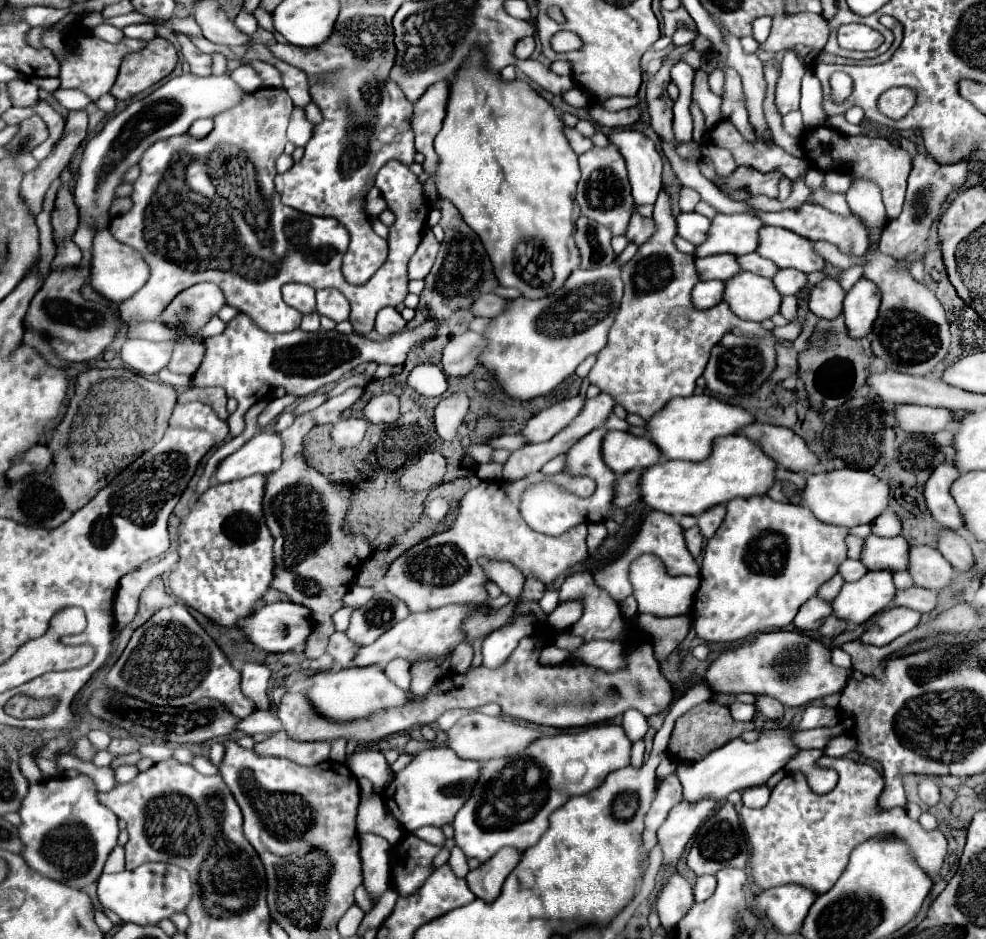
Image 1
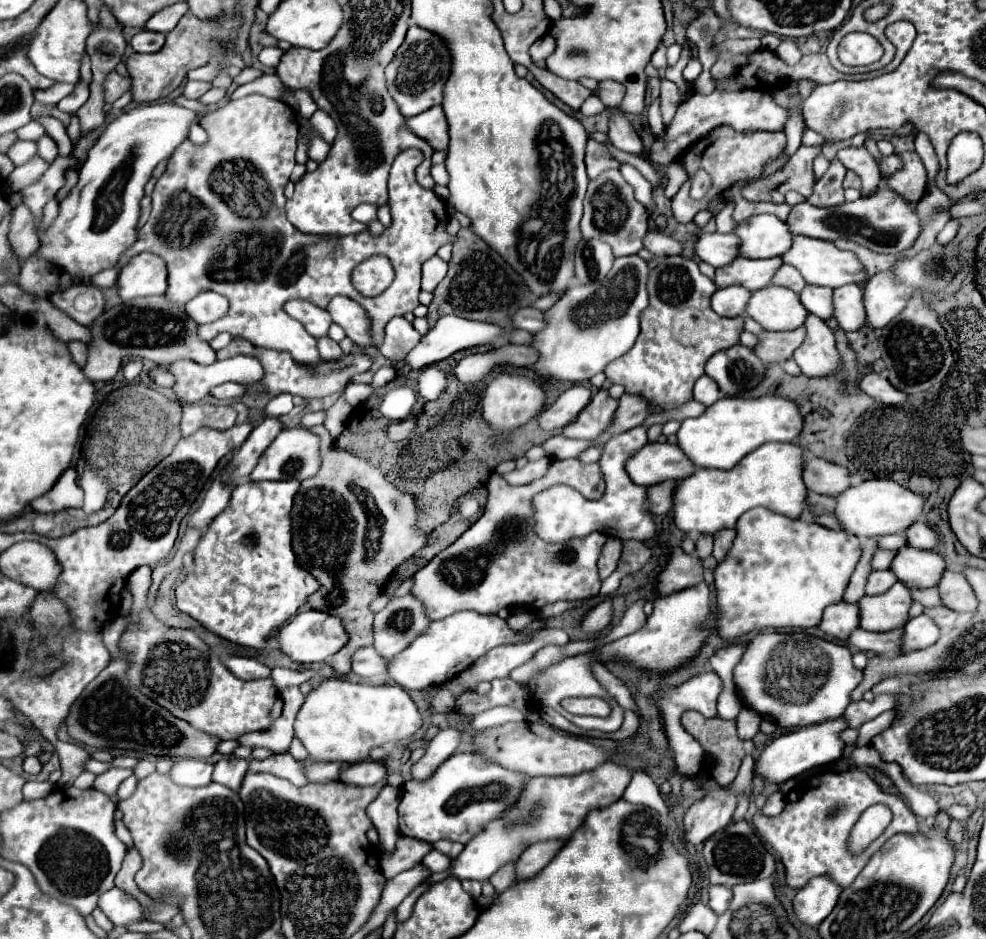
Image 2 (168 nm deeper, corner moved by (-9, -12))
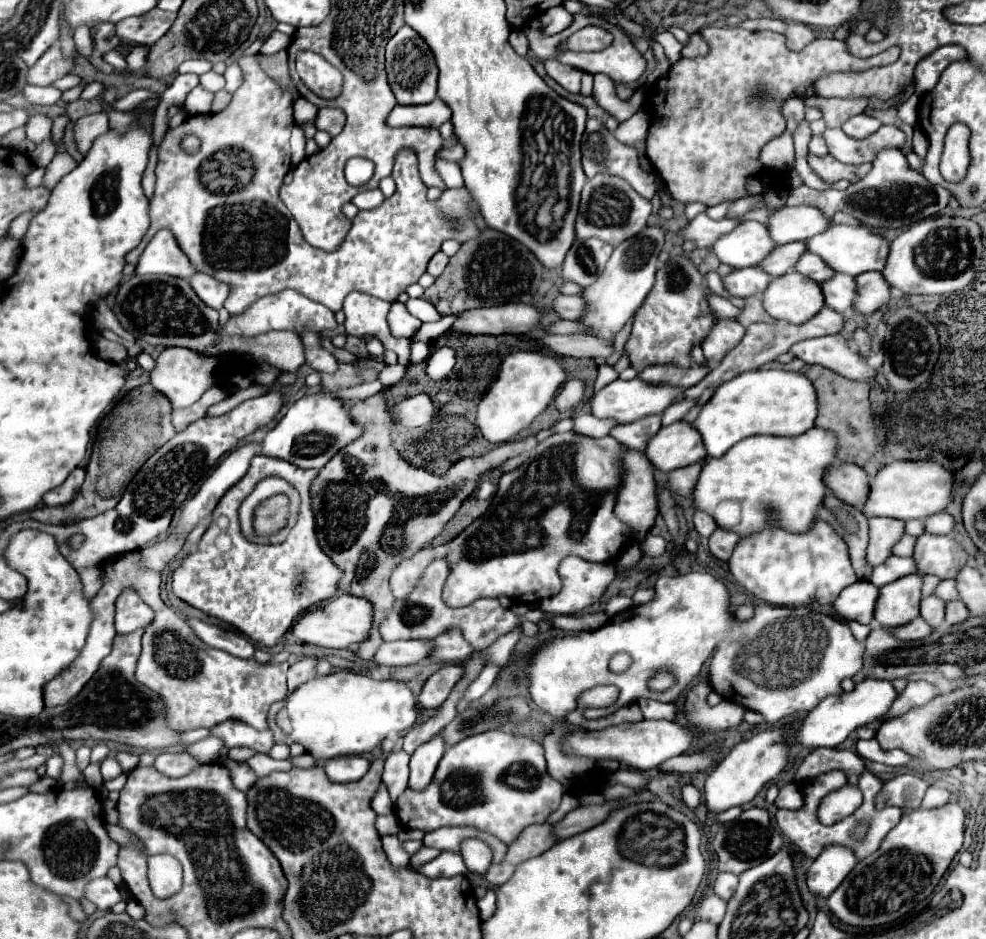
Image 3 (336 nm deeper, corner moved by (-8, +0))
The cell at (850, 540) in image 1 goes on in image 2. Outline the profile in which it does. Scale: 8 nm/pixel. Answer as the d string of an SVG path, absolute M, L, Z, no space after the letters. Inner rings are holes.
M879 549L879 551L875 553L875 559L873 559L873 569L889 569L893 557L895 557L895 551Z

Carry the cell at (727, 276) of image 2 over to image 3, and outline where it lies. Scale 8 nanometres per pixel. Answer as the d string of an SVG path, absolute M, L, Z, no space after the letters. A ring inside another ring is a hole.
M786 243L786 245L778 245L774 247L774 251L770 251L770 255L766 255L766 259L762 259L762 263L758 263L756 267L762 271L768 271L768 275L778 277L784 275L792 269L792 265L798 261L798 257L806 251L804 243Z

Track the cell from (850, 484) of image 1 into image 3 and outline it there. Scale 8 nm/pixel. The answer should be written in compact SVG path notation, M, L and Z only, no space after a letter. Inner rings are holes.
M894 461L884 465L870 481L870 495L862 505L866 517L892 517L892 519L926 519L944 511L952 497L952 471L932 461Z

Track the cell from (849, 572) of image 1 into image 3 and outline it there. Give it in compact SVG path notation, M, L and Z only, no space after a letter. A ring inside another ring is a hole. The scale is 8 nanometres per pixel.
M892 555L890 559L886 559L886 563L874 567L874 571L872 571L872 575L870 575L868 581L874 583L876 587L882 587L882 585L892 583L892 581L904 577L904 575L910 575L910 573L916 573L914 561L910 557L904 559L904 557Z

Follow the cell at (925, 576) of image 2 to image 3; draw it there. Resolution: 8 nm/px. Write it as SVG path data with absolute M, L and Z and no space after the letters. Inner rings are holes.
M922 533L916 539L914 555L918 575L936 575L938 579L954 579L966 563L966 553L948 535Z

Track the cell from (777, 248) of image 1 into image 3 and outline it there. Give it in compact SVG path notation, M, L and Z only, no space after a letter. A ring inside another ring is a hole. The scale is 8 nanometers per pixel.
M832 223L826 231L822 231L822 235L814 235L814 239L808 239L804 243L806 243L806 251L818 255L832 271L854 275L854 277L866 271L882 271L888 255L888 241L872 233L872 229L864 225L848 227L848 225Z

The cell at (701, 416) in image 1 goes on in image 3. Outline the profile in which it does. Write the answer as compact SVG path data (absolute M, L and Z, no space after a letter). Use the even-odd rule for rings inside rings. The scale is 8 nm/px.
M756 369L722 383L708 403L702 405L700 415L692 427L702 435L710 457L722 457L740 439L752 435L782 435L796 437L808 431L816 419L816 393L812 383L792 371Z

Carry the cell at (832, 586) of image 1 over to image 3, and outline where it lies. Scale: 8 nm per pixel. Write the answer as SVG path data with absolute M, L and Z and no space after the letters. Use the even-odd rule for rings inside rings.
M872 517L868 519L868 525L870 525L870 541L866 551L866 561L870 567L876 567L892 555L890 553L892 545L904 533L904 521L888 517Z

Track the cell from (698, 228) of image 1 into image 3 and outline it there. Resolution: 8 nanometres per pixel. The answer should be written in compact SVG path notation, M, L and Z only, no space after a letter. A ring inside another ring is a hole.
M746 221L746 223L740 223L734 231L722 235L714 243L712 251L722 263L740 269L740 267L756 265L774 247L776 243L770 239L764 223Z

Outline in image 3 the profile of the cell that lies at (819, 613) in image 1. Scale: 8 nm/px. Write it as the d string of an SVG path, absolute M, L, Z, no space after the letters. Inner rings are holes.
M856 581L846 587L832 605L842 621L858 621L870 625L876 597L878 587L874 587L870 581Z

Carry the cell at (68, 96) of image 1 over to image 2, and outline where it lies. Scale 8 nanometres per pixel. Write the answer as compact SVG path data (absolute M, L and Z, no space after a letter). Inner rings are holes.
M77 83L75 91L59 101L57 108L68 114L77 112L79 107L87 101L87 97L89 97L89 87L85 83Z

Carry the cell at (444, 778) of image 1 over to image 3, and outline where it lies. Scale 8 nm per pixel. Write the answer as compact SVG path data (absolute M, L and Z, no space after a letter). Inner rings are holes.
M492 729L448 747L430 787L422 791L406 787L396 801L396 813L408 829L428 833L440 827L474 827L510 843L524 827L544 823L558 809L562 795L564 785L546 771L540 743Z

